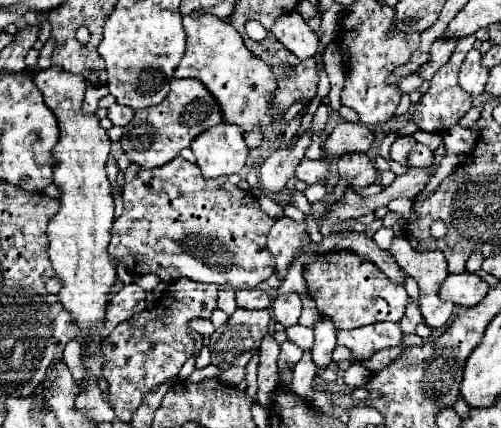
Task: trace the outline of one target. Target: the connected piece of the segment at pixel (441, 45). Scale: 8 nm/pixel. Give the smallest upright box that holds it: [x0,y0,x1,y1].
[418,37,458,81]

